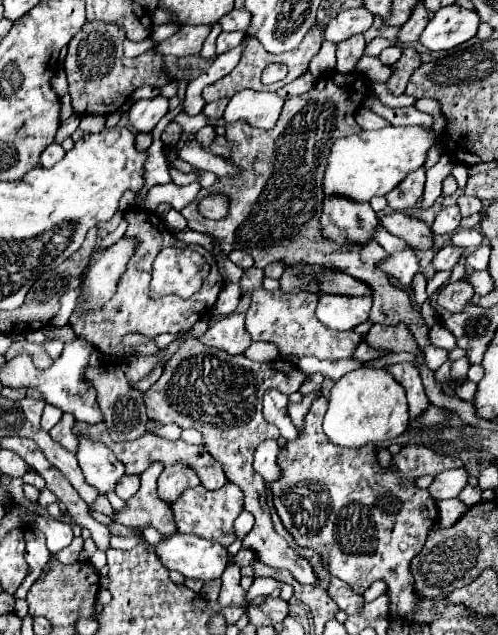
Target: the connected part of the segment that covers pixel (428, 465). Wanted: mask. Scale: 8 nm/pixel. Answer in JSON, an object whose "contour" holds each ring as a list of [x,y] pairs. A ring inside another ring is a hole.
{"contour":[[[321,395],[313,401],[309,415],[305,417],[305,431],[295,439],[283,445],[283,451],[277,455],[277,465],[281,467],[281,477],[271,481],[273,505],[277,515],[281,517],[283,527],[291,533],[299,547],[307,547],[317,551],[321,557],[329,561],[329,573],[345,581],[355,593],[363,595],[365,589],[381,579],[387,583],[389,603],[393,607],[393,617],[405,619],[409,611],[413,611],[415,603],[421,599],[413,595],[413,577],[409,575],[409,563],[425,545],[425,539],[431,527],[439,519],[439,507],[431,499],[429,491],[415,487],[415,479],[426,475],[436,476],[444,470],[463,467],[459,457],[441,455],[425,445],[409,443],[397,455],[393,455],[391,467],[381,467],[375,457],[375,447],[365,445],[359,449],[341,449],[333,447],[321,429],[323,415],[327,411],[327,399]]]}

